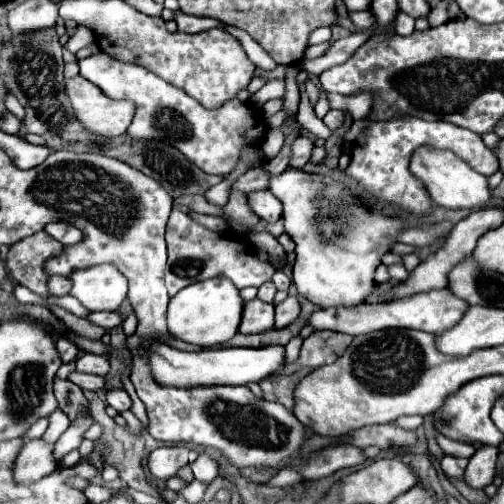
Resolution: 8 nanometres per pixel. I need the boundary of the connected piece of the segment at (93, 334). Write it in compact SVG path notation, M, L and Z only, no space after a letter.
M50 306L50 310L56 318L60 318L76 334L82 334L82 336L88 336L88 338L102 338L102 334L106 332L102 326L96 326L94 322L90 322L86 318L78 318L78 316L74 316L72 312L68 312L60 306Z

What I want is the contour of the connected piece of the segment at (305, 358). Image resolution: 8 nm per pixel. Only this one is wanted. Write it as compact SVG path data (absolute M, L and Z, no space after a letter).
M322 330L322 332L312 332L308 338L302 342L300 358L294 366L284 366L280 375L292 375L300 366L310 366L310 368L320 368L324 364L332 364L336 358L344 354L348 344L352 342L352 336L342 334L342 332L332 332L332 330Z

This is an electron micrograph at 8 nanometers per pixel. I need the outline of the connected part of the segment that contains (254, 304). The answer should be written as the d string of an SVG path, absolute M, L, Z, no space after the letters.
M258 298L244 304L242 320L240 320L240 332L242 334L258 334L266 332L274 326L274 306L266 304Z

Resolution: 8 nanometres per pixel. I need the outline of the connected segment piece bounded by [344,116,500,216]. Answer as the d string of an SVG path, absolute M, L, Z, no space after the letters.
M396 116L396 120L370 120L366 132L358 136L356 146L352 146L350 164L344 170L344 174L352 178L358 186L362 186L376 202L398 206L414 216L426 216L430 214L432 200L426 192L424 182L420 182L420 178L416 178L408 168L412 154L422 146L430 146L436 150L450 150L458 158L464 158L464 162L468 162L474 170L478 170L484 176L494 174L500 166L496 154L490 148L486 148L480 134L476 132L464 130L444 120L420 120L412 116Z

